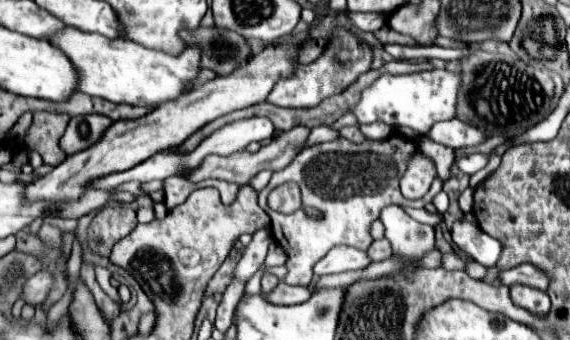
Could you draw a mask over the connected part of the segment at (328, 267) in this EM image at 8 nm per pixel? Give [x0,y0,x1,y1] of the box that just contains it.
[313,248,369,276]

